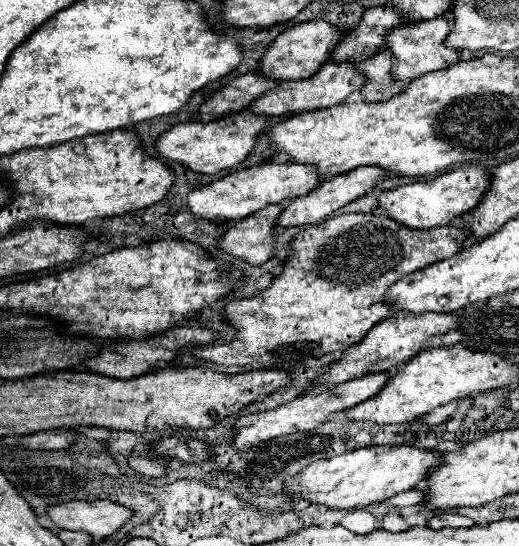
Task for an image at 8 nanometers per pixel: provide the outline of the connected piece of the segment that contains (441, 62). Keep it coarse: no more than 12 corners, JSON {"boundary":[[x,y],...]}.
{"boundary":[[451,19],[407,23],[385,35],[395,57],[391,77],[417,75],[459,61],[443,45]]}

